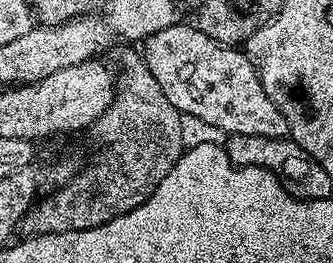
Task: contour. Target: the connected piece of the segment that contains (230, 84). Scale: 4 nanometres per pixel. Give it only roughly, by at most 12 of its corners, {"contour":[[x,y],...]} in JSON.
{"contour":[[175,24],[144,42],[168,104],[287,137],[250,55]]}

